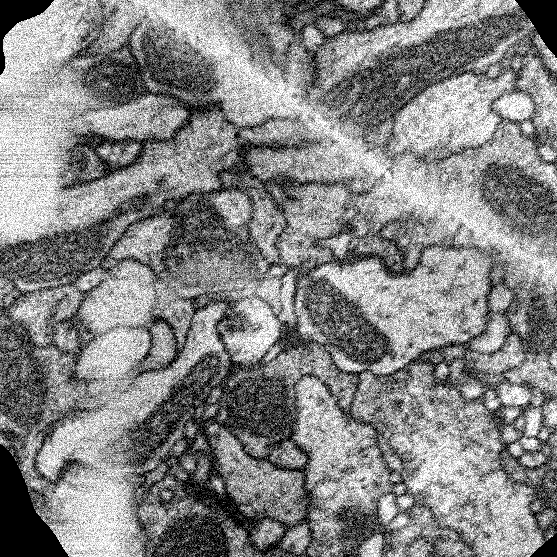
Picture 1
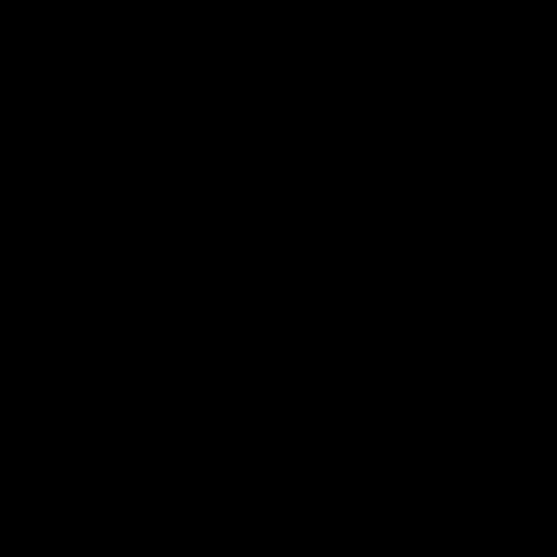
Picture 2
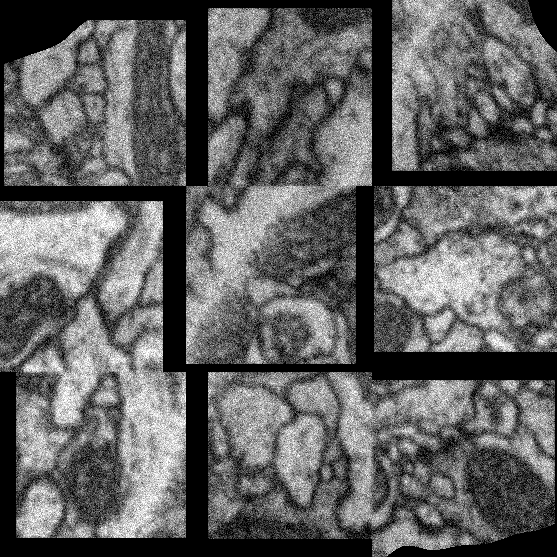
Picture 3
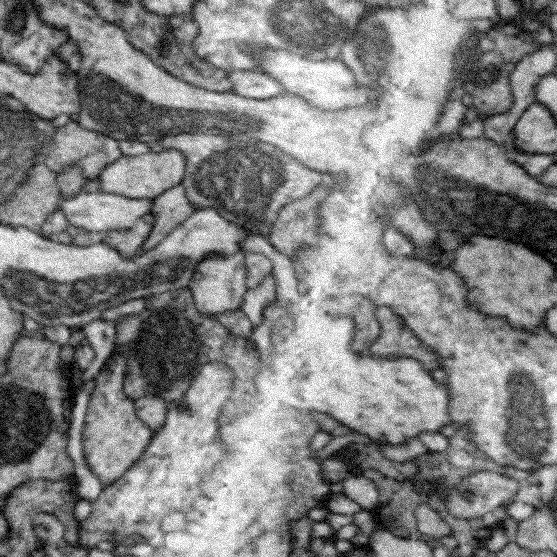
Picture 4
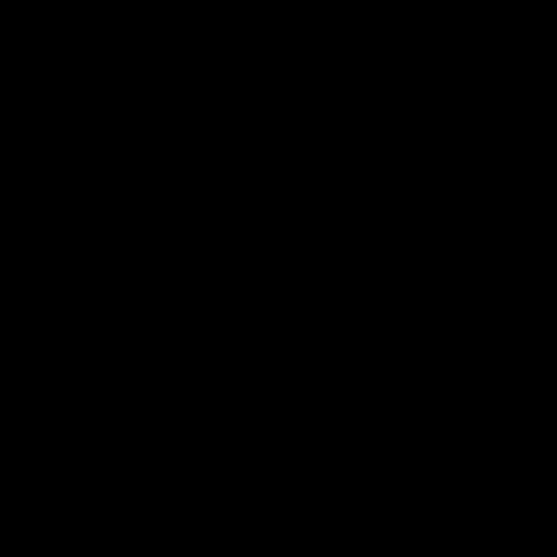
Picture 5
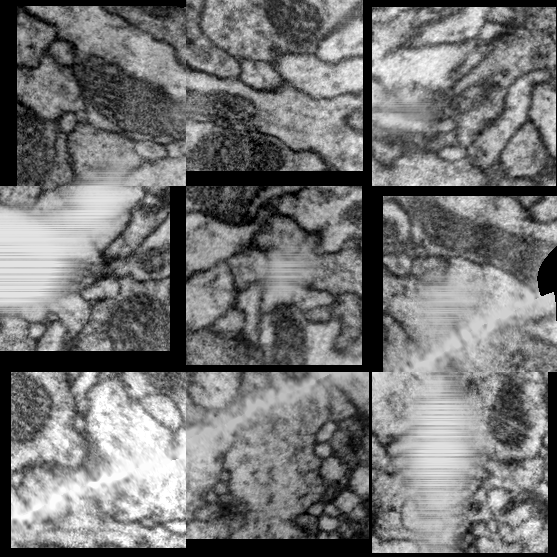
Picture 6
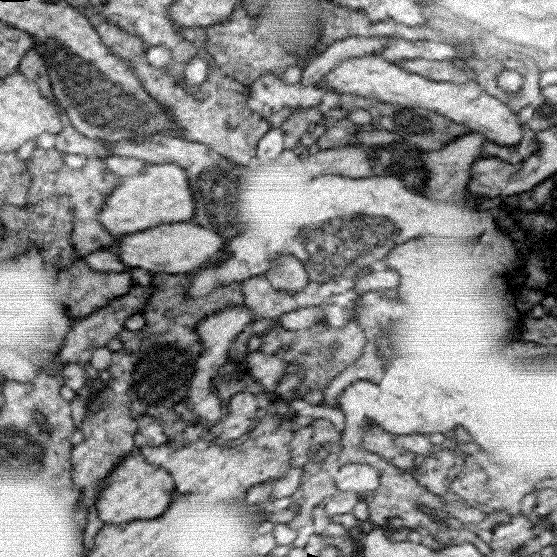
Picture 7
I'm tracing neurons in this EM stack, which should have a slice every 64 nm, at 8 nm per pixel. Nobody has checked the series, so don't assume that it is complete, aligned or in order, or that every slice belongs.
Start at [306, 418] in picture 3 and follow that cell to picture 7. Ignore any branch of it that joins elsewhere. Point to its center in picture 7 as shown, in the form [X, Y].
[180, 249]

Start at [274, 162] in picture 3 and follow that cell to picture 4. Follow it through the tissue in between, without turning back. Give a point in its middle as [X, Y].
[397, 343]

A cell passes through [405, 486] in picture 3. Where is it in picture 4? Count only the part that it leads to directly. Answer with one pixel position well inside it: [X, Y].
[60, 335]

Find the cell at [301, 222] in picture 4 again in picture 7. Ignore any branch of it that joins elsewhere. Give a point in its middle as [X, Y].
[288, 274]

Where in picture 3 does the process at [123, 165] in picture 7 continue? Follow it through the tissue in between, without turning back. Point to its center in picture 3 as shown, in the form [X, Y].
[221, 448]

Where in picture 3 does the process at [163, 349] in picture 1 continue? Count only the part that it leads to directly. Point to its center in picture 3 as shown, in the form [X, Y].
[315, 394]

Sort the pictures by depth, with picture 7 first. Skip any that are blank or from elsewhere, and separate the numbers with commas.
7, 6, 4, 1, 3

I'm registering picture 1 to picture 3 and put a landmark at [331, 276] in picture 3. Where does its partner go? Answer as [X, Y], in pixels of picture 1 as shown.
[302, 344]

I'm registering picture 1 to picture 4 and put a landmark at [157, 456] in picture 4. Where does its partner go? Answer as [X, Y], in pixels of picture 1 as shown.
[327, 478]

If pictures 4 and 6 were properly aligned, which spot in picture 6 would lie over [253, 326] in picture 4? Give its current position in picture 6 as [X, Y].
[244, 323]

